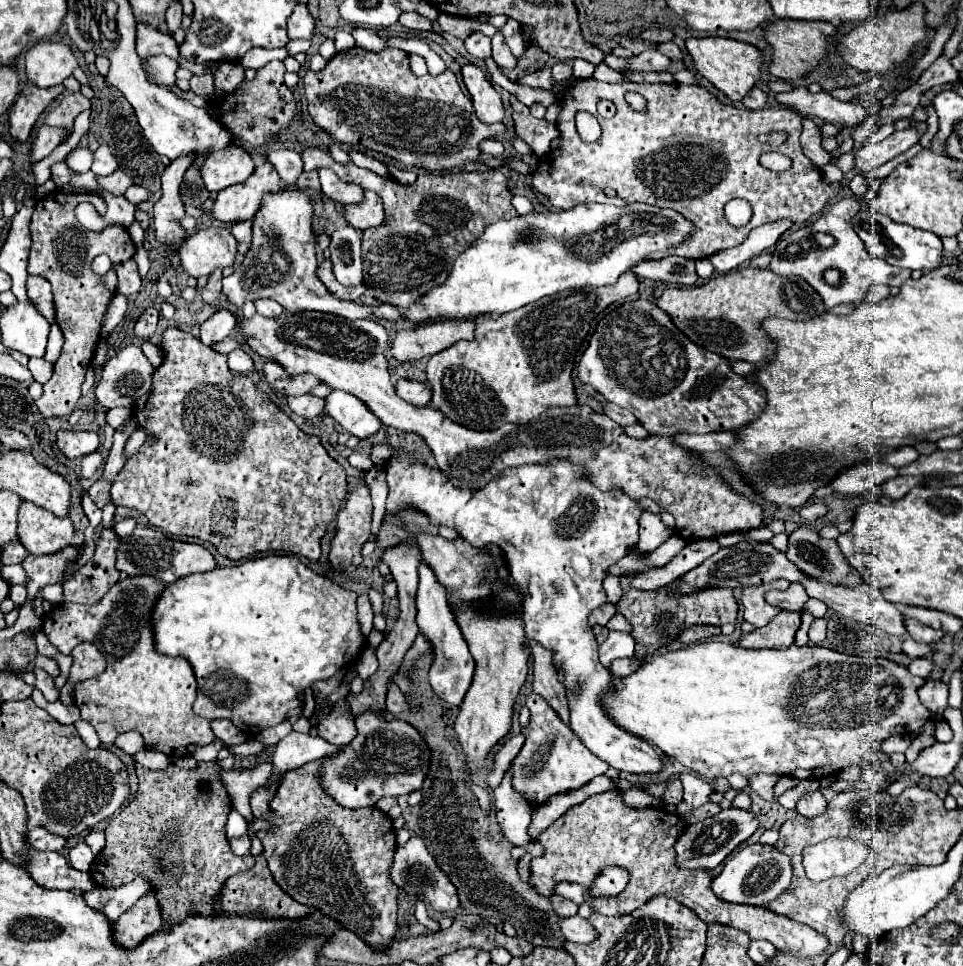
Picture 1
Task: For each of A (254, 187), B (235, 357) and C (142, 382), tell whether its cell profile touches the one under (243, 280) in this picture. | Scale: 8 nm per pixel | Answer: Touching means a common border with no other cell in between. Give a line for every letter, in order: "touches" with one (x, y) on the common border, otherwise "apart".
A: touches (263, 201)
B: apart
C: apart

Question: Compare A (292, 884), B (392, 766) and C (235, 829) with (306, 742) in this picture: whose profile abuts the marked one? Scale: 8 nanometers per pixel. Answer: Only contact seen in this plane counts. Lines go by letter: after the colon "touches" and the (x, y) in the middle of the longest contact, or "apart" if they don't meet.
A: touches (302, 764)
B: touches (332, 754)
C: apart

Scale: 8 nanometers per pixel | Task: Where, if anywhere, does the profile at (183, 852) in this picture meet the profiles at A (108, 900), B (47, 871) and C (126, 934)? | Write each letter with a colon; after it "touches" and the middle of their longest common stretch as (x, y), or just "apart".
A: touches (131, 881)
B: touches (93, 880)
C: touches (160, 907)

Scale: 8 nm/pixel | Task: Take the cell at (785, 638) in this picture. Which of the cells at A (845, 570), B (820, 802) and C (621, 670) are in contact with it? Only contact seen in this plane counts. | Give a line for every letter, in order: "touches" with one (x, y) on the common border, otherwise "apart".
A: apart
B: apart
C: apart

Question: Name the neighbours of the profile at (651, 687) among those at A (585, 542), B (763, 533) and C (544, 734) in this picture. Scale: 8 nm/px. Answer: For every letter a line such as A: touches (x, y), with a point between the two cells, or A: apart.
A: touches (623, 727)
B: apart
C: apart

